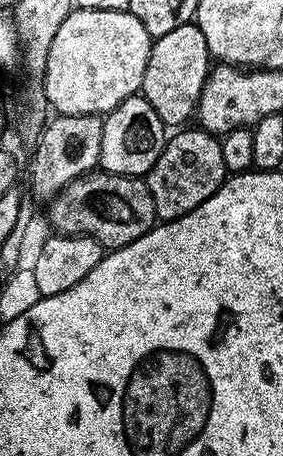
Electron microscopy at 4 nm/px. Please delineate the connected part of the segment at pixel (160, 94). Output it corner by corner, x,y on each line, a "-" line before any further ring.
184,22
179,28
167,32
167,36
153,39
151,56
147,56
147,72
143,72
140,93
155,108
155,116
166,127
181,128
188,118
197,112
197,105
203,92
203,84
211,69
211,55
203,32
193,22

